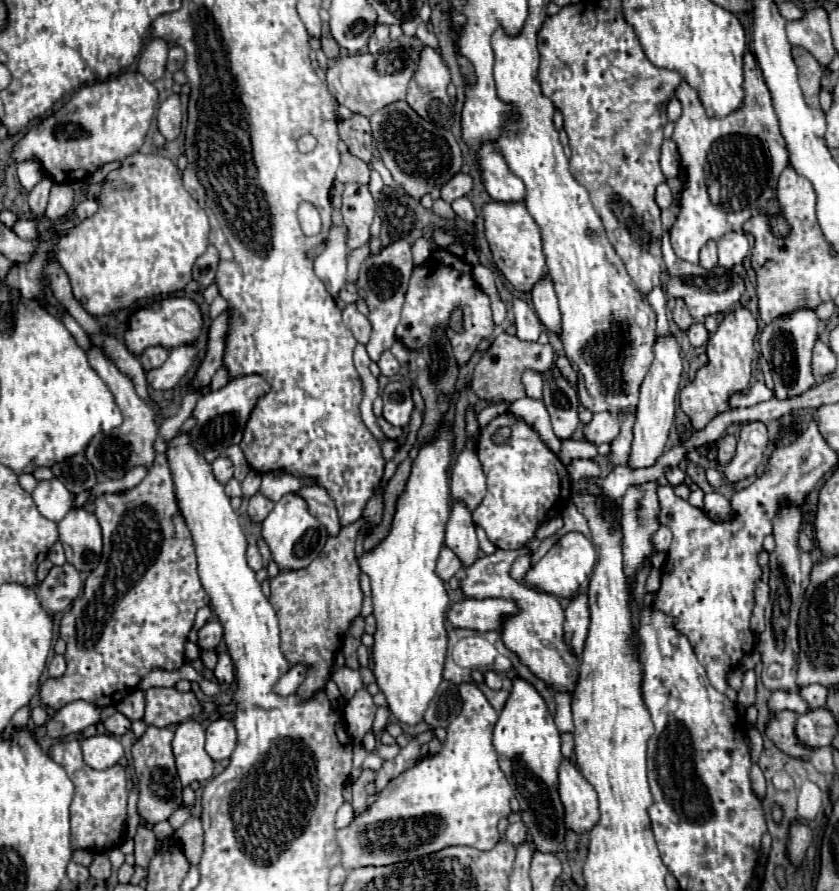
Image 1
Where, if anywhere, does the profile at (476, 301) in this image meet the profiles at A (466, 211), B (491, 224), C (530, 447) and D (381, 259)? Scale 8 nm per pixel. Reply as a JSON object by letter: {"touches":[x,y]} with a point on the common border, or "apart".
{"A":"apart","B":"apart","C":"apart","D":{"touches":[402,305]}}

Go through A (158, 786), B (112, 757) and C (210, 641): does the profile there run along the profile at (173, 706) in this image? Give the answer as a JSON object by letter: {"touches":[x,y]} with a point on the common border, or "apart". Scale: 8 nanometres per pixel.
{"A":{"touches":[160,727]},"B":"apart","C":"apart"}

